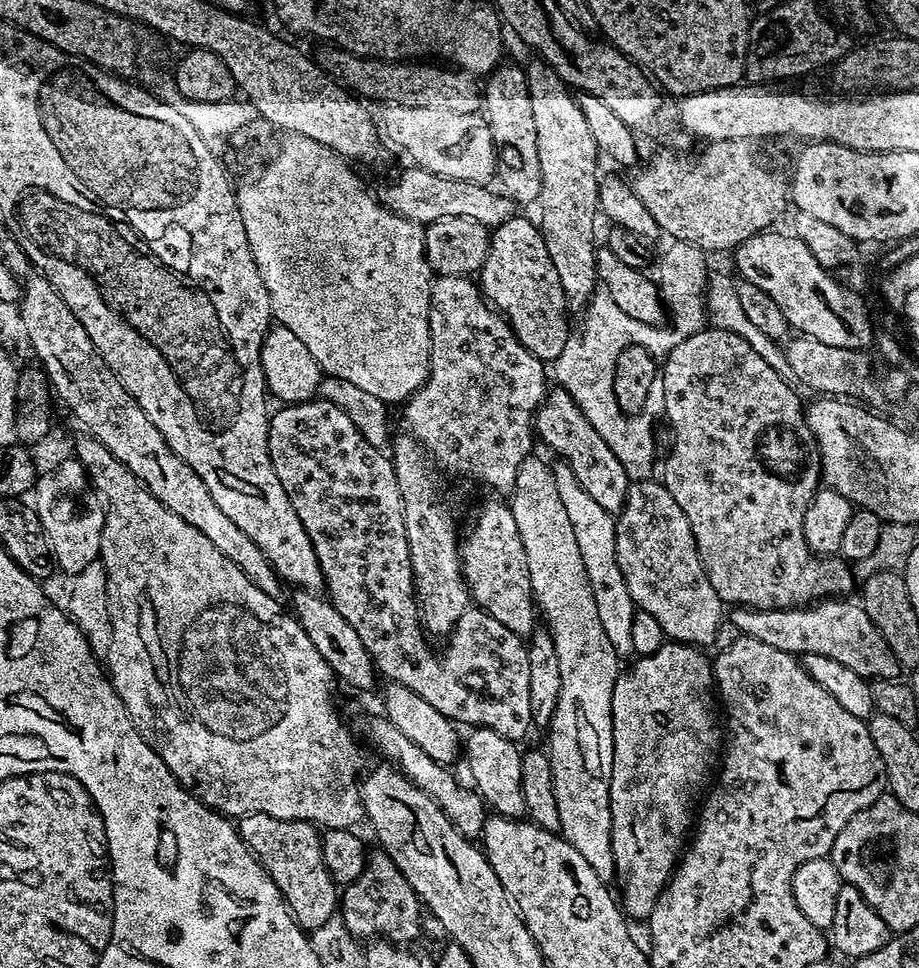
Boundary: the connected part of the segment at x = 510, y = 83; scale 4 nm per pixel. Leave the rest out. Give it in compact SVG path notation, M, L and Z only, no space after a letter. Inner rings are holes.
M504 62L487 73L485 80L488 81L482 84L482 115L488 121L497 147L495 179L500 180L503 195L515 200L517 205L535 205L542 194L542 166L538 162L538 130L534 130L534 106L530 102L527 71L516 64Z

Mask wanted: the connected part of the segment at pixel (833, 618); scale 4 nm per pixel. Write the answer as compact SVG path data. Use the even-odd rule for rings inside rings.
M829 598L807 606L794 608L741 608L733 607L730 612L732 624L741 636L758 638L766 646L778 646L793 654L822 654L850 666L854 674L876 680L893 680L900 676L902 665L896 661L886 638L870 622L866 610L859 603L851 604L848 598Z

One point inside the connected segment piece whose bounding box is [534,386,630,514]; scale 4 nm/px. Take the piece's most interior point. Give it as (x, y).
(559, 421)

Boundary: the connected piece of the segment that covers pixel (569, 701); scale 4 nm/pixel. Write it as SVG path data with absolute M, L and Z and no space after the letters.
M535 458L524 460L518 470L516 487L510 496L510 507L522 538L522 546L526 550L532 594L543 619L544 616L548 619L546 624L554 638L554 646L558 646L558 662L562 665L562 690L547 733L546 745L552 762L554 794L560 818L559 831L563 839L568 841L568 847L575 850L578 856L586 858L586 862L590 862L592 869L601 878L612 878L616 874L610 814L610 778L614 762L612 691L622 671L622 660L617 656L614 646L610 646L610 638L606 638L602 622L598 622L598 606L594 606L594 594L586 566L582 566L582 554L578 554L578 538L574 538L574 526L570 526L566 506L562 506L562 498L558 498L558 486L552 477L552 468Z

